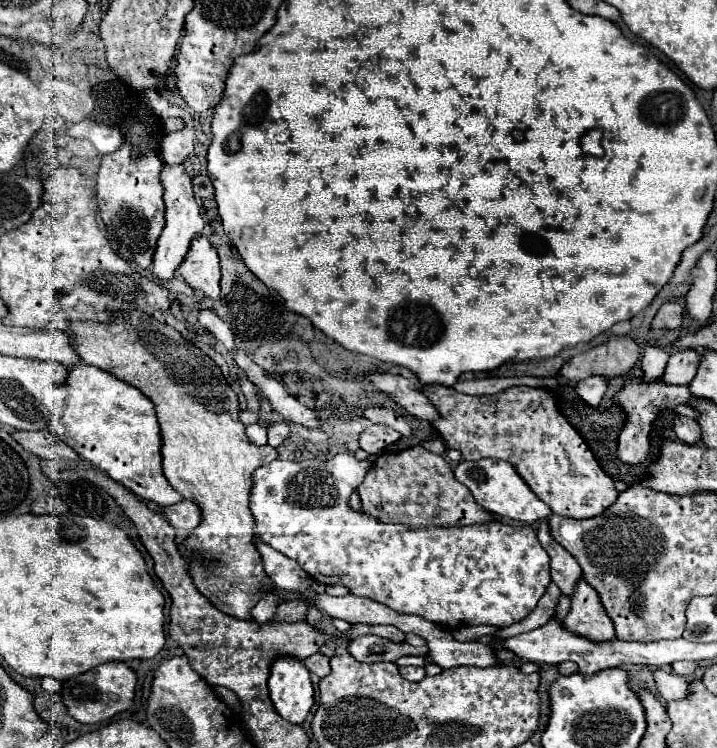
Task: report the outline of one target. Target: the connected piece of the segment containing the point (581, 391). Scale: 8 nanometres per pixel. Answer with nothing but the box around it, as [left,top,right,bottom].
[575,377,607,407]

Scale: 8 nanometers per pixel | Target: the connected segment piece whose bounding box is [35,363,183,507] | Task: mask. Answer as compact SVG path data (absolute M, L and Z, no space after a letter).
M77 363L67 373L63 385L43 385L43 389L35 393L35 398L40 411L47 415L53 433L81 459L107 471L111 479L143 501L155 501L163 507L183 501L161 473L159 423L153 403L139 389L99 367Z

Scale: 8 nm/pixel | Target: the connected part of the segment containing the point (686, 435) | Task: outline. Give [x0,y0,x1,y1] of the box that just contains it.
[673,417,701,443]

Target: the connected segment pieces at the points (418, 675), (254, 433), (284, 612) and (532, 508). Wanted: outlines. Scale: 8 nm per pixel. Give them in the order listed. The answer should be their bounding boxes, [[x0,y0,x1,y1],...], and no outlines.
[[399,667,425,681],[245,425,267,445],[275,599,307,623],[455,459,551,523]]

